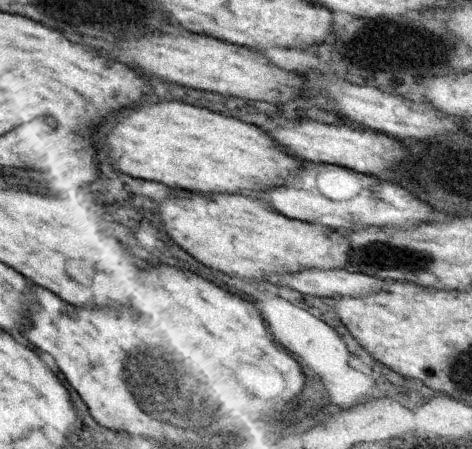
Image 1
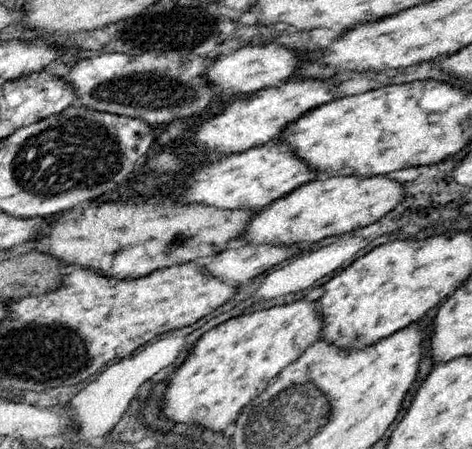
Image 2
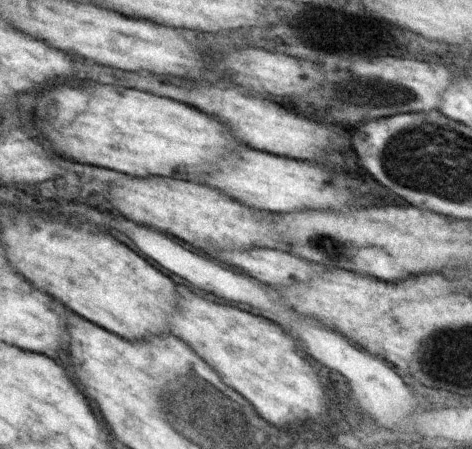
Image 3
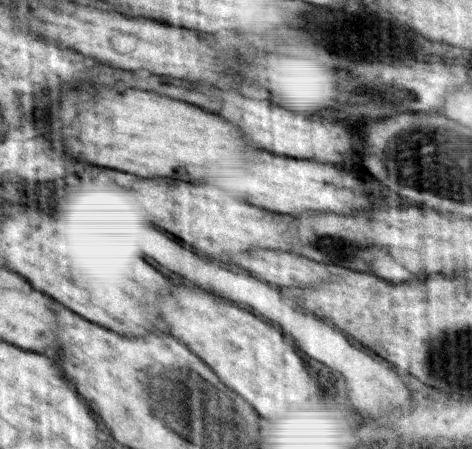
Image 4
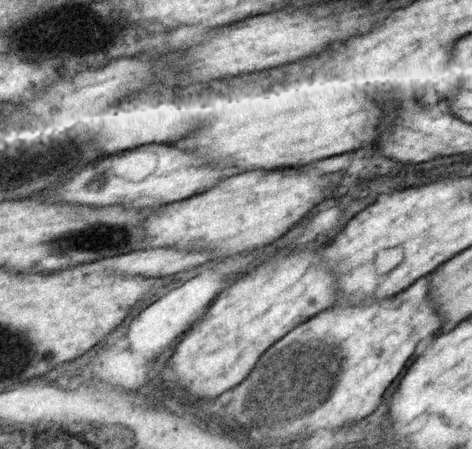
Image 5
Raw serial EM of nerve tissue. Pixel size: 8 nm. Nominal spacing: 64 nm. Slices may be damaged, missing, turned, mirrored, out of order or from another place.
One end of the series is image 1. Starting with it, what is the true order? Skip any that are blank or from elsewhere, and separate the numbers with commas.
1, 5, 4, 3, 2

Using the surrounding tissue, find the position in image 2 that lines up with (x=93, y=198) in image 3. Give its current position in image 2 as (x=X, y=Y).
(x=409, y=200)

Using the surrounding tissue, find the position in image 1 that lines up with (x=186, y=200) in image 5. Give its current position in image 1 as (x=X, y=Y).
(x=288, y=220)

